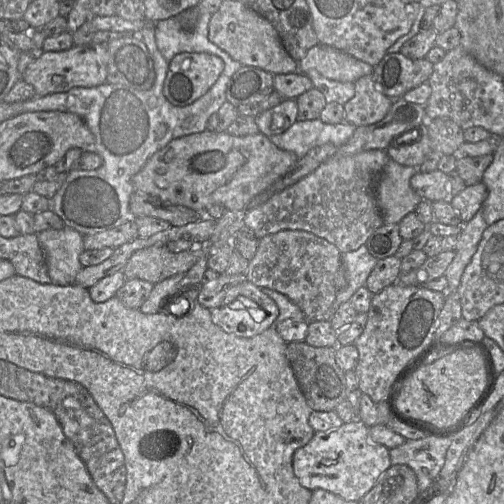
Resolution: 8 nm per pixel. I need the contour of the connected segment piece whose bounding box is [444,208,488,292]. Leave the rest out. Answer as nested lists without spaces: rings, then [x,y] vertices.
[[[482,208],[462,226],[457,236],[455,256],[444,273],[448,280],[447,292],[456,292],[462,274],[475,254],[487,226],[483,219]]]

